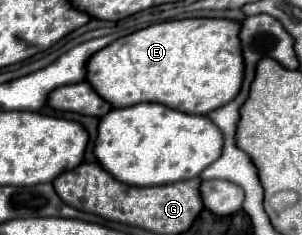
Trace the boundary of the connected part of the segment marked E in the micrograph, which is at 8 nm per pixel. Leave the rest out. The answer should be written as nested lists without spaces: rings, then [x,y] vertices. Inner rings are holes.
[[[189,18],[153,24],[123,36],[93,54],[87,62],[87,82],[91,82],[97,92],[103,92],[103,100],[111,100],[115,108],[137,102],[159,102],[187,114],[209,114],[233,100],[241,90],[245,64],[239,32],[241,22],[227,18]]]

